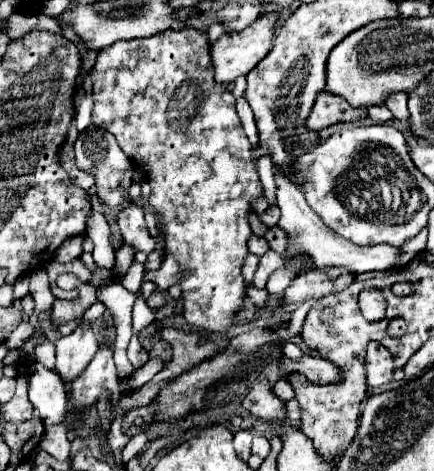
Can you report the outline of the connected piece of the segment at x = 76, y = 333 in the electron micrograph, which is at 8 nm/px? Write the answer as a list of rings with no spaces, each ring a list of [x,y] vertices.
[[[80,320],[78,326],[56,342],[56,370],[66,380],[74,380],[92,360],[98,348],[98,340],[94,336],[92,324],[88,320]]]

